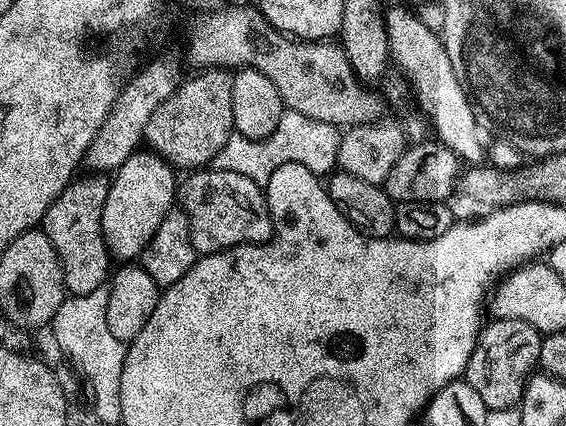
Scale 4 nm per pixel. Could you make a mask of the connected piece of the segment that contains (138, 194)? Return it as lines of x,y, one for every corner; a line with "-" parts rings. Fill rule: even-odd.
150,150
134,152
122,166
113,172
107,186
105,210
101,214
101,226
107,250
116,261
131,262
142,257
149,238
153,238
153,234
157,234
157,226
161,226
161,218
165,218
165,214
172,211
174,204
171,203
174,200
176,203
177,180
175,184
175,175
177,175
176,169

